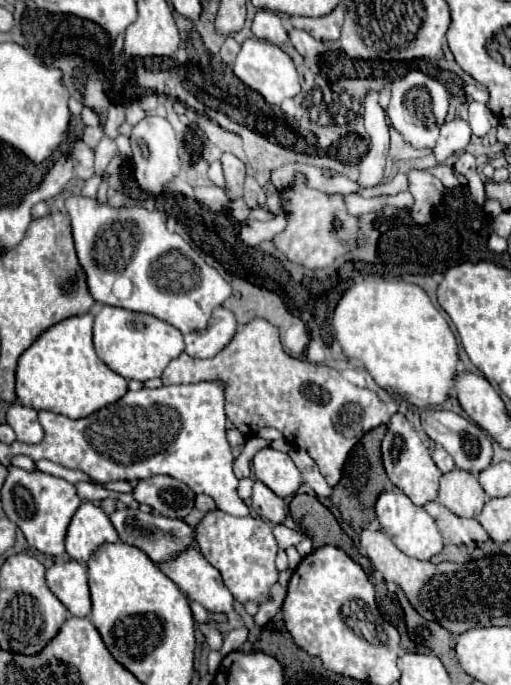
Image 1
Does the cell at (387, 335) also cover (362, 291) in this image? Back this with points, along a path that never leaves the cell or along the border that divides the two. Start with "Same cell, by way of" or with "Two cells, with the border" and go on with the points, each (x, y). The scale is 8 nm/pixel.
Same cell, by way of (377, 316)

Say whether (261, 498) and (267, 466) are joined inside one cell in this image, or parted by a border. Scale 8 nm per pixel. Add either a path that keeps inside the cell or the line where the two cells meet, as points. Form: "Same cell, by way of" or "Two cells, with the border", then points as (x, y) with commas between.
Two cells, with the border (255, 480), (264, 483), (264, 485), (266, 485), (268, 489), (271, 489), (274, 493), (276, 493), (278, 497), (284, 498)

